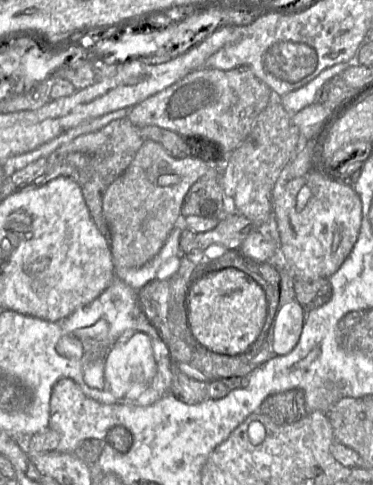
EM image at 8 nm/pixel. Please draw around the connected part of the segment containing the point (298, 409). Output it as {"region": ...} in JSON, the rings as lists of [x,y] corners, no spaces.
{"region":[[[293,389],[268,396],[256,412],[268,416],[274,423],[289,425],[302,419],[307,414],[305,394],[300,389]]]}

